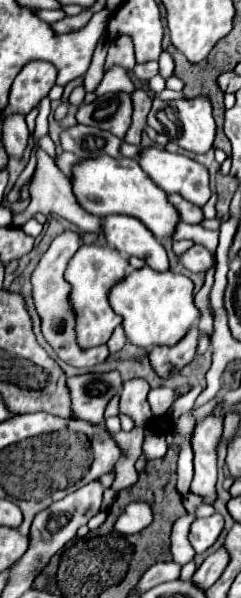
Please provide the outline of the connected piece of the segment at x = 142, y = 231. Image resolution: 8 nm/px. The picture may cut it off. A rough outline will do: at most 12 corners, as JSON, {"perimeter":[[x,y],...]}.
{"perimeter":[[103,216],[107,244],[167,270],[163,244],[131,216]]}

